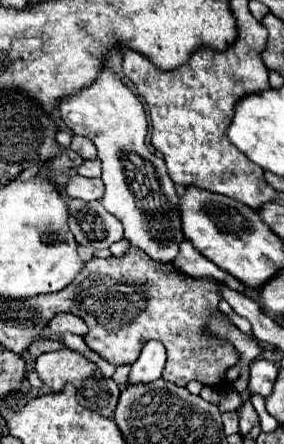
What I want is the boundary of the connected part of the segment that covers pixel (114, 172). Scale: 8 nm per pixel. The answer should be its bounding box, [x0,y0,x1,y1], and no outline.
[60,65,184,261]

